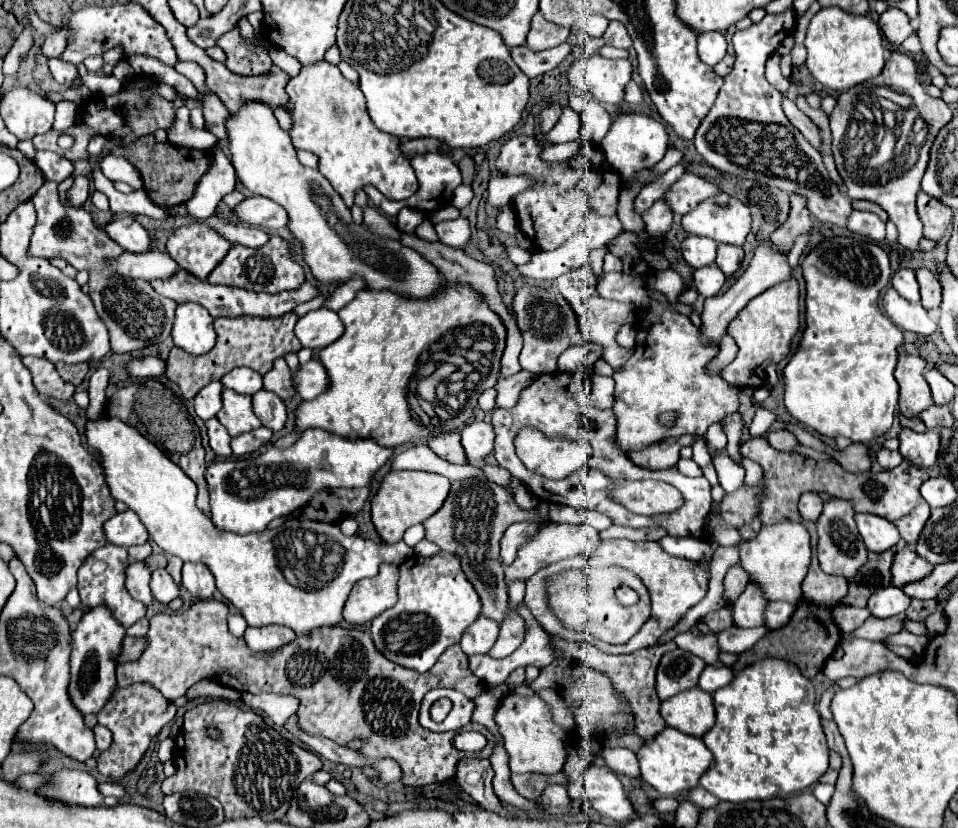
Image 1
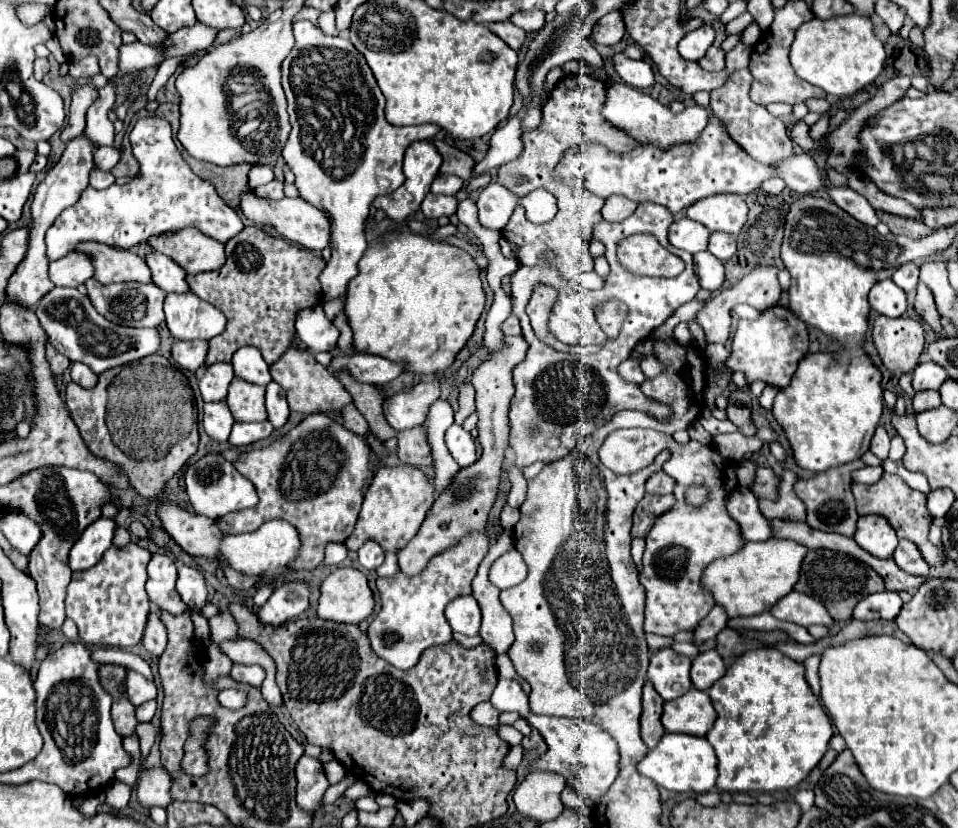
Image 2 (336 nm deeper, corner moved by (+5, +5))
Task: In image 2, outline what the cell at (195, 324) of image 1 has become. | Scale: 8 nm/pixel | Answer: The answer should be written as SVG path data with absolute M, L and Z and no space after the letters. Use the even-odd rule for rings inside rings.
M194 293L190 295L166 295L164 299L166 325L174 339L194 341L212 339L226 327L222 311L210 303L202 303Z

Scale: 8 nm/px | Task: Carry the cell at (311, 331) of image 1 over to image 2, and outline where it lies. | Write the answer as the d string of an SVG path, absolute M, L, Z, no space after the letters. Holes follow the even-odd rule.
M322 305L300 311L296 317L296 333L300 335L300 341L314 353L332 351L340 335L340 331L326 319Z

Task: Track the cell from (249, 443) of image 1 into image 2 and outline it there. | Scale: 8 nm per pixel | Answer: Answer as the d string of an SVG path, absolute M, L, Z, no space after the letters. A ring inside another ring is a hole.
M262 421L262 423L234 423L228 443L236 445L236 447L250 445L250 443L256 443L260 439L270 437L272 431L274 431L274 427L272 427L270 421Z

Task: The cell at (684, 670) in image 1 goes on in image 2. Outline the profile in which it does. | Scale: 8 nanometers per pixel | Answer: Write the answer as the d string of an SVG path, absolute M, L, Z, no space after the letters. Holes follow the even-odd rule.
M660 649L650 657L648 679L664 701L678 699L690 687L690 657L678 655L672 649Z

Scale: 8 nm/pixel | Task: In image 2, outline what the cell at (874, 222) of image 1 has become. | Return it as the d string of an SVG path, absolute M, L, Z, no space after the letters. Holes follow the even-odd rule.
M710 115L708 125L700 131L699 137L693 143L676 143L668 149L658 149L652 143L648 143L624 155L616 155L602 145L580 145L566 151L556 171L560 179L564 179L564 183L568 185L578 185L578 175L580 175L584 187L588 187L592 193L604 199L618 193L636 203L644 203L644 201L660 203L668 207L672 213L678 213L684 207L692 205L694 201L704 199L708 195L716 195L716 193L748 195L760 189L762 181L770 177L780 177L786 181L786 185L792 191L800 195L814 193L824 187L826 195L838 207L848 211L854 219L858 219L860 223L866 223L868 227L878 225L874 207L850 187L830 187L810 155L806 153L790 155L788 159L782 159L774 165L758 163L730 137L730 133L726 131L726 125L714 115Z

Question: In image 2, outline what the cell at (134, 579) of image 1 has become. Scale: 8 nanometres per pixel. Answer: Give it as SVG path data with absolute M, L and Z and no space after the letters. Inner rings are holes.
M152 613L148 617L148 627L144 631L144 639L142 645L146 647L148 653L160 657L166 649L166 631L164 631L164 623L160 623L160 617L156 613Z

